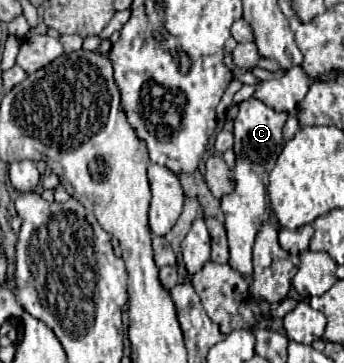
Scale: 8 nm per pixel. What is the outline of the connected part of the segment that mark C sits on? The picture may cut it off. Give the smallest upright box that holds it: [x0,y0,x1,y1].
[222,100,288,276]

